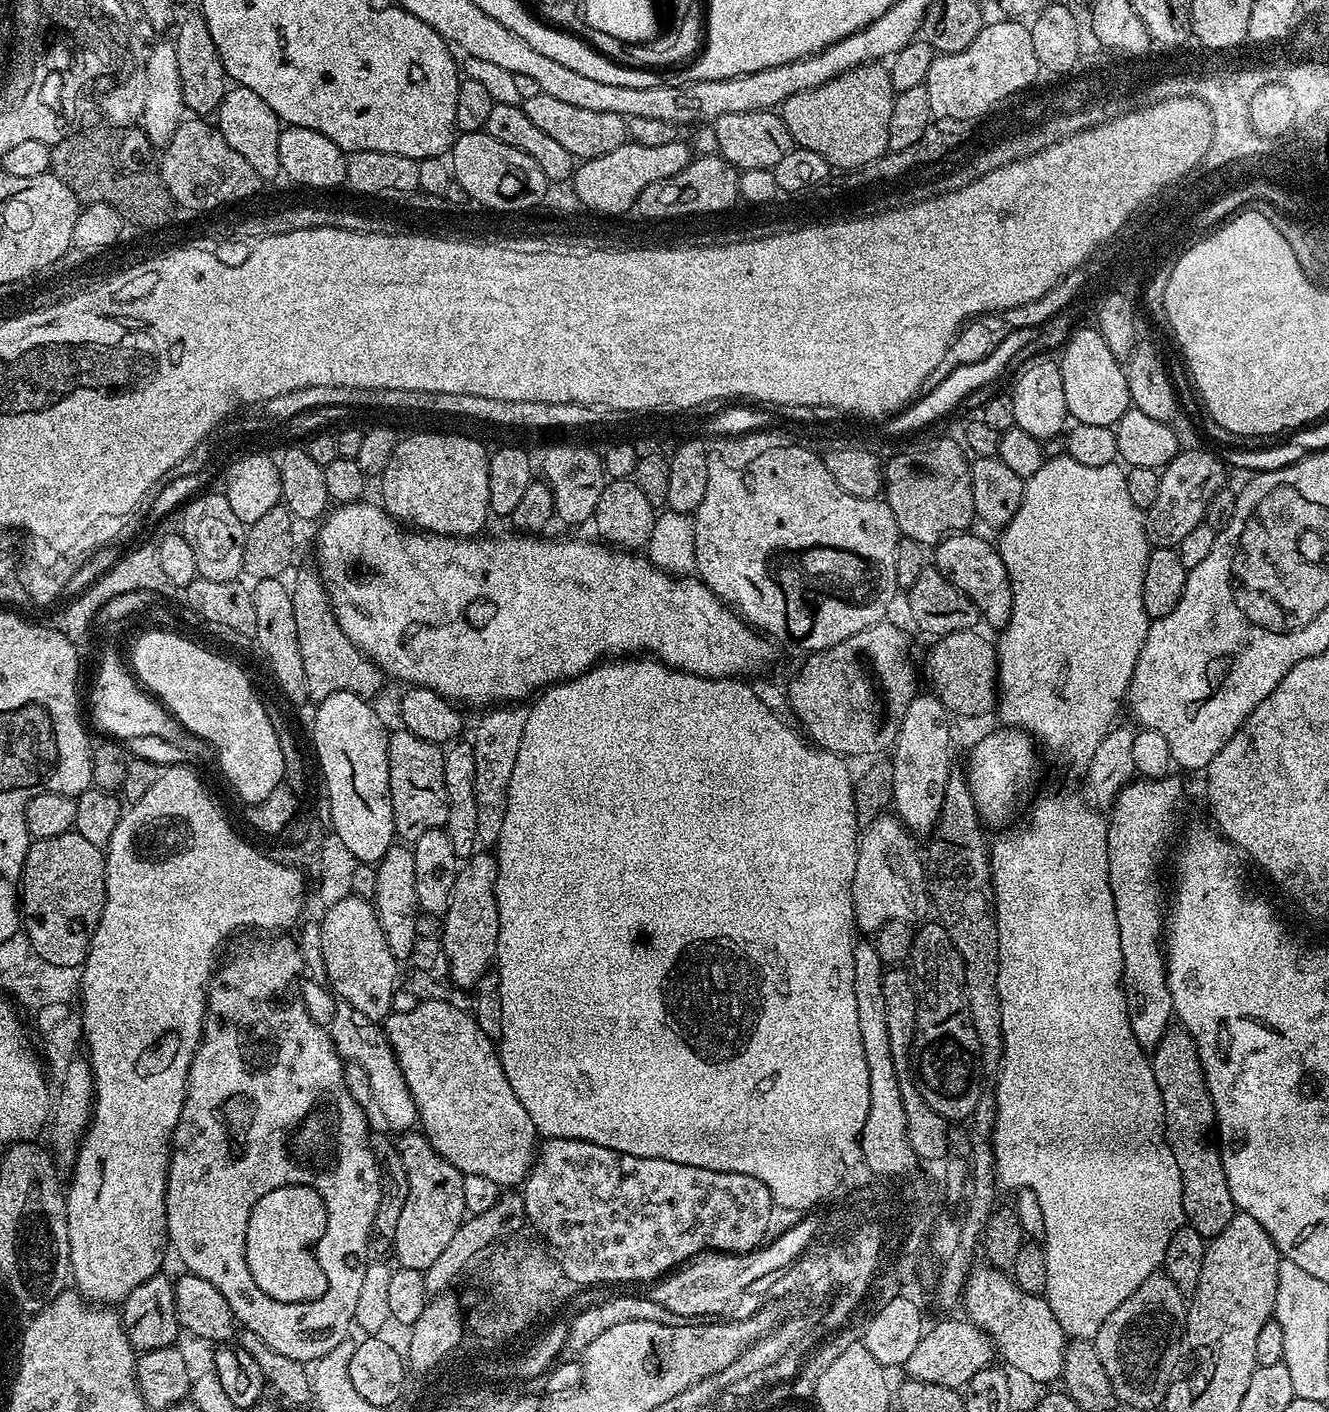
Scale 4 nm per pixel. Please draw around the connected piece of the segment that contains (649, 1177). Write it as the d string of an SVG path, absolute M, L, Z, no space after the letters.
M566 1138L545 1139L539 1145L536 1159L523 1182L522 1195L527 1223L533 1224L540 1231L542 1238L540 1240L551 1249L555 1260L562 1266L566 1278L570 1278L573 1285L576 1286L580 1286L580 1284L624 1284L627 1280L652 1282L705 1250L737 1254L755 1252L765 1243L766 1237L769 1235L769 1233L767 1234L768 1223L772 1220L772 1212L774 1213L770 1190L766 1190L766 1186L762 1186L762 1182L758 1182L758 1178L750 1178L750 1174L715 1172L698 1166L686 1166L682 1162L670 1162L666 1158L642 1158L634 1154L622 1154L618 1150L610 1150L606 1146L598 1146L594 1142L567 1140Z

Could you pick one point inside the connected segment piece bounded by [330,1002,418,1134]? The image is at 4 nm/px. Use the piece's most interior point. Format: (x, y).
(355, 1037)

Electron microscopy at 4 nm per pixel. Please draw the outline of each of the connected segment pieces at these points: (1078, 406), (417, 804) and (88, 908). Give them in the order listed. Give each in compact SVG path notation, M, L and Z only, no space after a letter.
M1077 327L1069 335L1068 343L1063 345L1062 351L1059 353L1061 356L1058 356L1058 363L1062 370L1062 390L1066 393L1068 415L1076 424L1112 428L1122 418L1122 414L1126 414L1126 410L1132 407L1130 390L1124 373L1125 365L1113 354L1110 346L1106 346L1106 338L1102 338L1102 334L1095 327L1079 328Z
M403 730L394 731L388 738L388 781L390 802L394 814L396 835L401 841L415 842L426 830L444 828L448 823L446 774L444 773L445 749L431 744Z
M75 830L58 834L58 838L32 840L28 845L22 877L22 932L32 943L31 951L55 967L79 969L88 957L88 947L104 909L105 853L94 842L86 842Z

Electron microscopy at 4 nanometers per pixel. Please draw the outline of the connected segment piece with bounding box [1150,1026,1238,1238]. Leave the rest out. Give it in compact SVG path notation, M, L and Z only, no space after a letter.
M1172 1026L1156 1047L1151 1049L1150 1059L1164 1103L1164 1131L1168 1148L1174 1154L1174 1162L1178 1162L1178 1174L1182 1174L1182 1210L1187 1223L1194 1230L1198 1230L1200 1236L1215 1238L1222 1234L1222 1230L1226 1230L1230 1218L1236 1215L1238 1209L1234 1198L1230 1198L1230 1186L1226 1186L1216 1131L1216 1111L1208 1093L1208 1084L1204 1081L1204 1071L1200 1069L1198 1050L1188 1037L1188 1031L1179 1026Z

